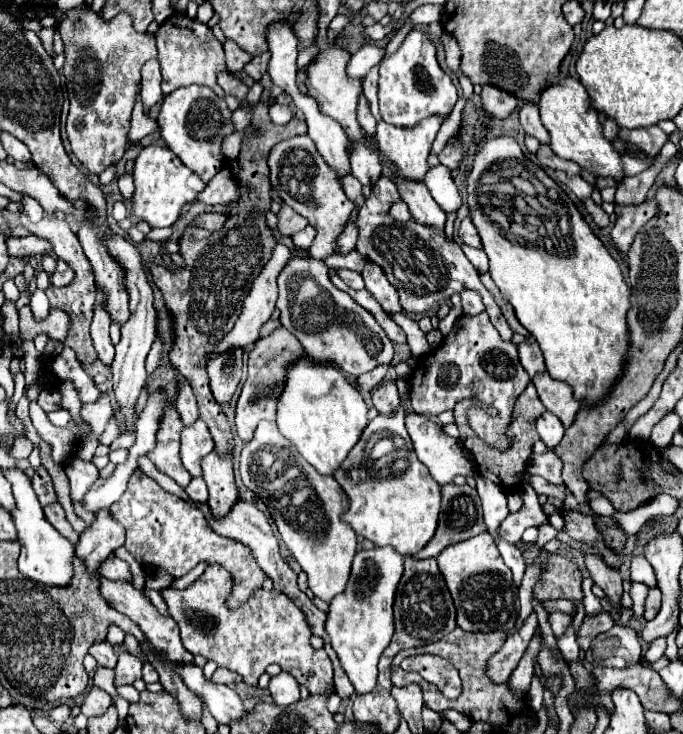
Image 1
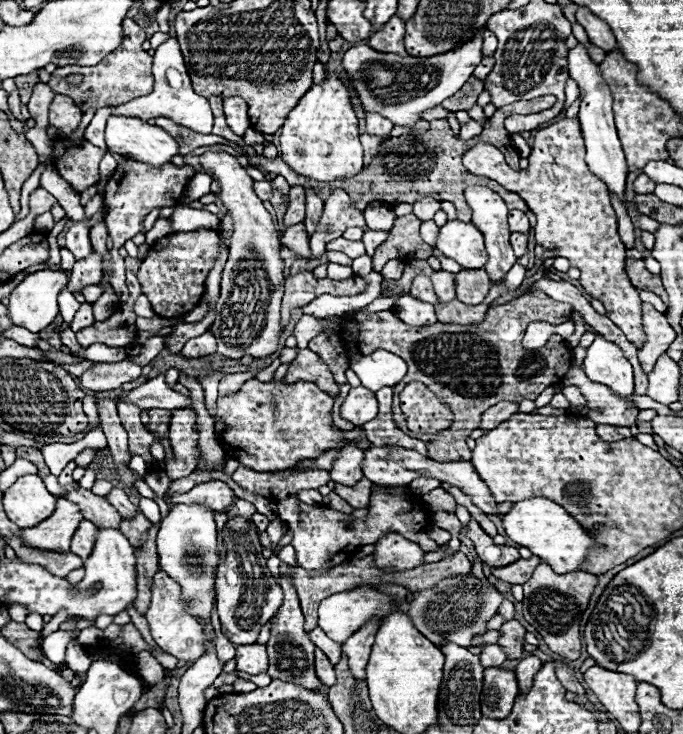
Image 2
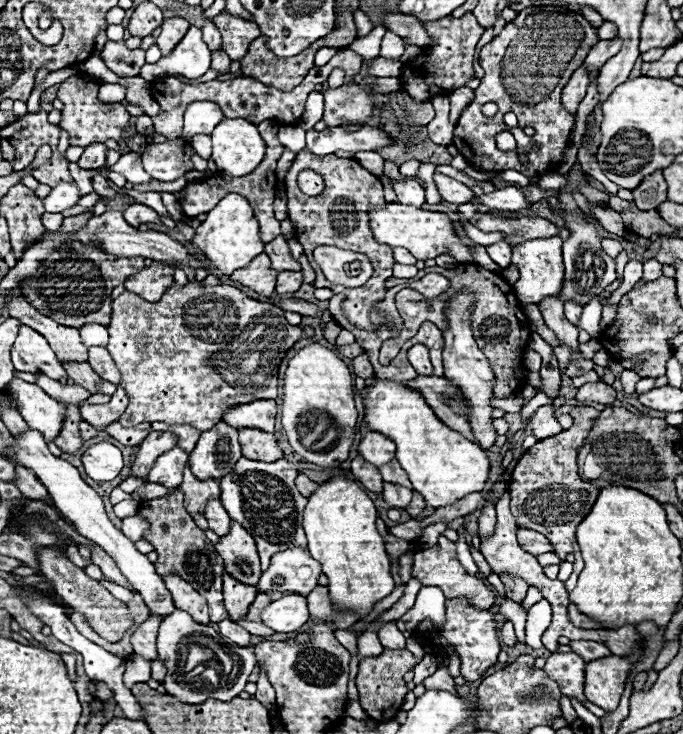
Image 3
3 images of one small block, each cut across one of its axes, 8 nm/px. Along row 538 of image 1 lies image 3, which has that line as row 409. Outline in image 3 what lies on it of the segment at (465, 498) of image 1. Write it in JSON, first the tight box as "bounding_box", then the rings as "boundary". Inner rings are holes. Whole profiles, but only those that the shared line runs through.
{"bounding_box":[406,376,476,442],"boundary":[[[418,376],[414,380],[406,382],[408,388],[416,388],[416,392],[424,394],[426,404],[436,412],[436,416],[450,426],[452,430],[464,434],[468,440],[476,442],[470,430],[470,424],[466,420],[468,406],[464,406],[460,390],[446,378],[438,376]]]}

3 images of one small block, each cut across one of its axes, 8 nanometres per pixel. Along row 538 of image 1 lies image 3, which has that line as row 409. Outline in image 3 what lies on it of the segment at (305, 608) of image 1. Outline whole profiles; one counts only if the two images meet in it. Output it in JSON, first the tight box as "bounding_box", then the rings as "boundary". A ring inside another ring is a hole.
{"bounding_box":[224,400,276,432],"boundary":[[[254,400],[240,404],[224,414],[224,422],[232,428],[260,428],[262,432],[274,432],[276,418],[276,400]]]}

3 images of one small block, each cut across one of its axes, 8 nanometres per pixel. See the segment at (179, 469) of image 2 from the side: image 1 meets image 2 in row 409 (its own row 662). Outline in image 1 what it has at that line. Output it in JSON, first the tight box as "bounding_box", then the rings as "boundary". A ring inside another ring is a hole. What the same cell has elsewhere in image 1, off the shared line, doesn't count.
{"bounding_box":[100,578,192,664],"boundary":[[[100,578],[100,594],[104,596],[104,600],[108,600],[108,604],[112,604],[112,608],[116,608],[120,614],[128,616],[130,620],[134,620],[142,632],[148,636],[148,642],[156,648],[160,648],[164,654],[168,654],[168,658],[172,658],[174,662],[180,664],[188,664],[192,662],[192,654],[182,646],[180,640],[180,632],[176,628],[176,622],[168,616],[162,616],[146,598],[140,590],[136,590],[132,584],[128,584],[126,580],[108,580],[108,578]]]}

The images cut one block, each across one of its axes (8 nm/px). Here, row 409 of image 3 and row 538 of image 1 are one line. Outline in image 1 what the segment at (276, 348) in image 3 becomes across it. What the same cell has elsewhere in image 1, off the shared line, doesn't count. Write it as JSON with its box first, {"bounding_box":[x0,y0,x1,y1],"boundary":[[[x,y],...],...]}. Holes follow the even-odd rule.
{"bounding_box":[108,470,268,608],"boundary":[[[140,470],[132,472],[132,480],[128,482],[124,496],[116,504],[112,504],[108,512],[112,512],[112,518],[124,526],[124,548],[134,556],[136,562],[142,564],[146,574],[164,570],[170,576],[180,578],[196,568],[196,564],[200,562],[224,566],[234,578],[234,586],[228,596],[228,608],[240,608],[240,604],[246,604],[252,592],[256,588],[262,588],[264,580],[268,578],[266,572],[252,558],[252,552],[244,548],[244,544],[216,534],[206,524],[206,518],[198,508],[190,508],[184,500],[164,492],[152,478],[148,478]]]}

